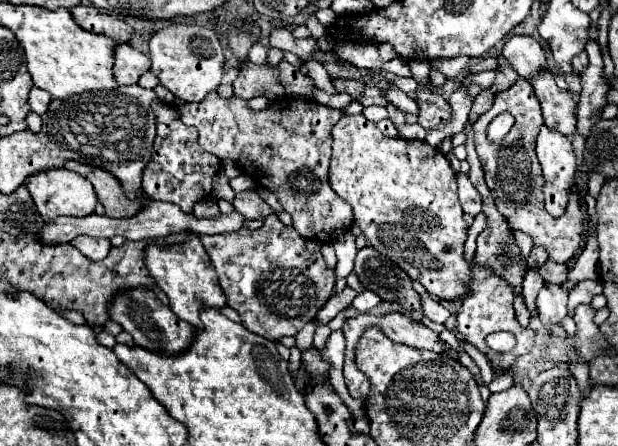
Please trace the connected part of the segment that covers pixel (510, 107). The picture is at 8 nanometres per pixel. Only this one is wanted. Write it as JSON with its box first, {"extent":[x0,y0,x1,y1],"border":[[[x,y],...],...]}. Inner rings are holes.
{"extent":[474,78,586,264],"border":[[[518,78],[518,82],[514,82],[508,90],[498,92],[492,108],[474,122],[474,142],[476,142],[476,152],[480,156],[480,162],[482,162],[486,184],[492,192],[492,198],[496,200],[498,212],[508,220],[512,230],[520,230],[528,234],[530,238],[534,238],[534,246],[544,248],[552,262],[566,264],[570,258],[578,254],[582,246],[586,218],[584,218],[584,212],[580,206],[580,194],[576,192],[576,188],[572,192],[572,198],[568,198],[568,206],[562,216],[558,218],[550,216],[544,206],[546,178],[540,170],[540,162],[534,152],[536,134],[542,124],[544,120],[540,114],[540,104],[536,102],[536,96],[532,94],[532,86],[528,86],[528,80]],[[500,112],[510,112],[516,122],[500,144],[490,144],[486,140],[486,126],[490,124],[492,116],[498,116]]]}

